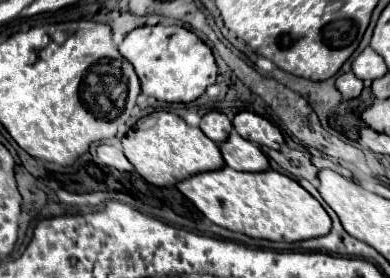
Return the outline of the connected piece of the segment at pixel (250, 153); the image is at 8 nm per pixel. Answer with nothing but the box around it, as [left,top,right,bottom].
[219,132,269,172]

